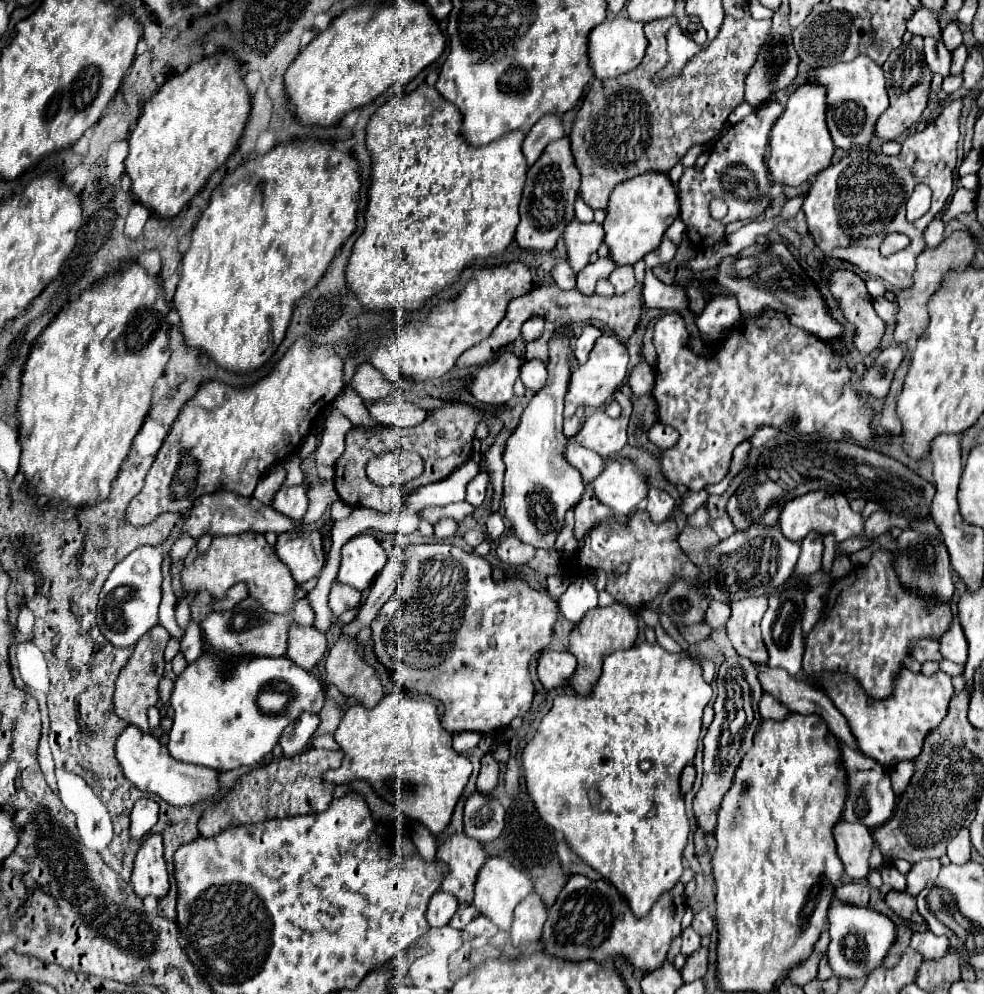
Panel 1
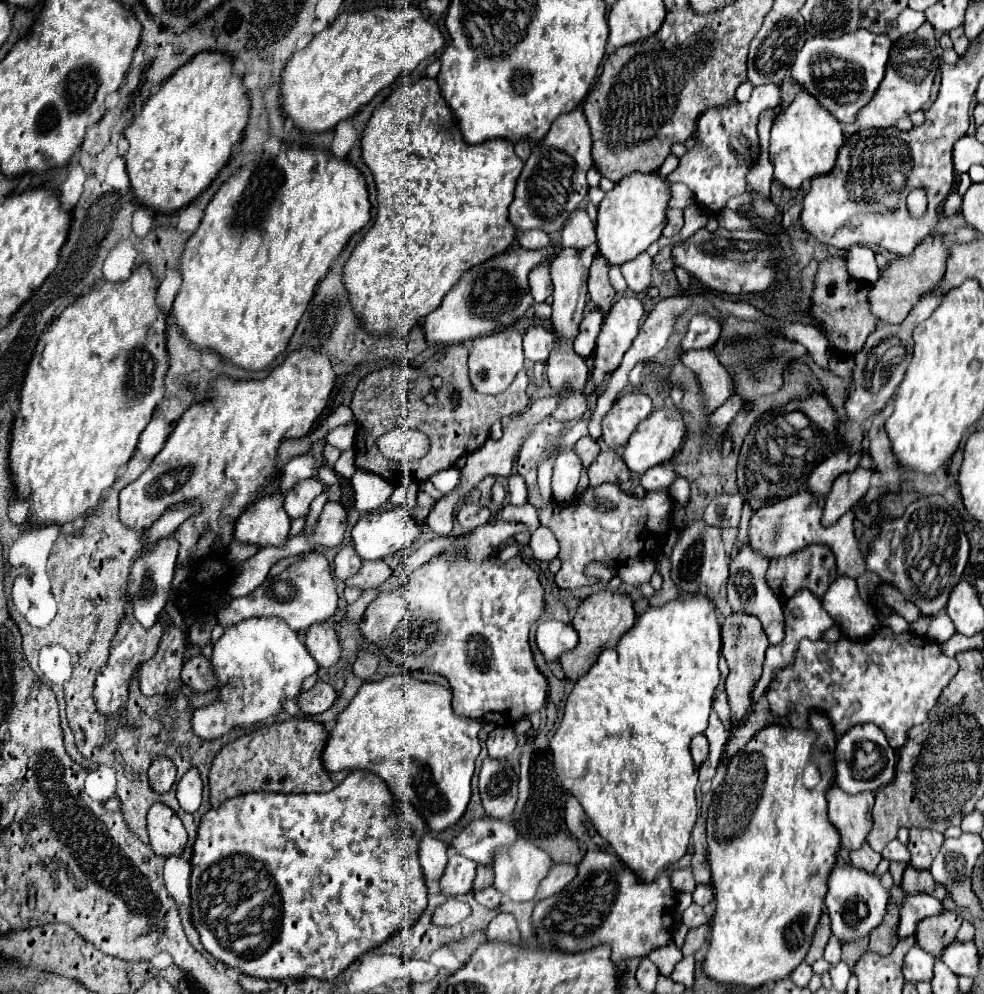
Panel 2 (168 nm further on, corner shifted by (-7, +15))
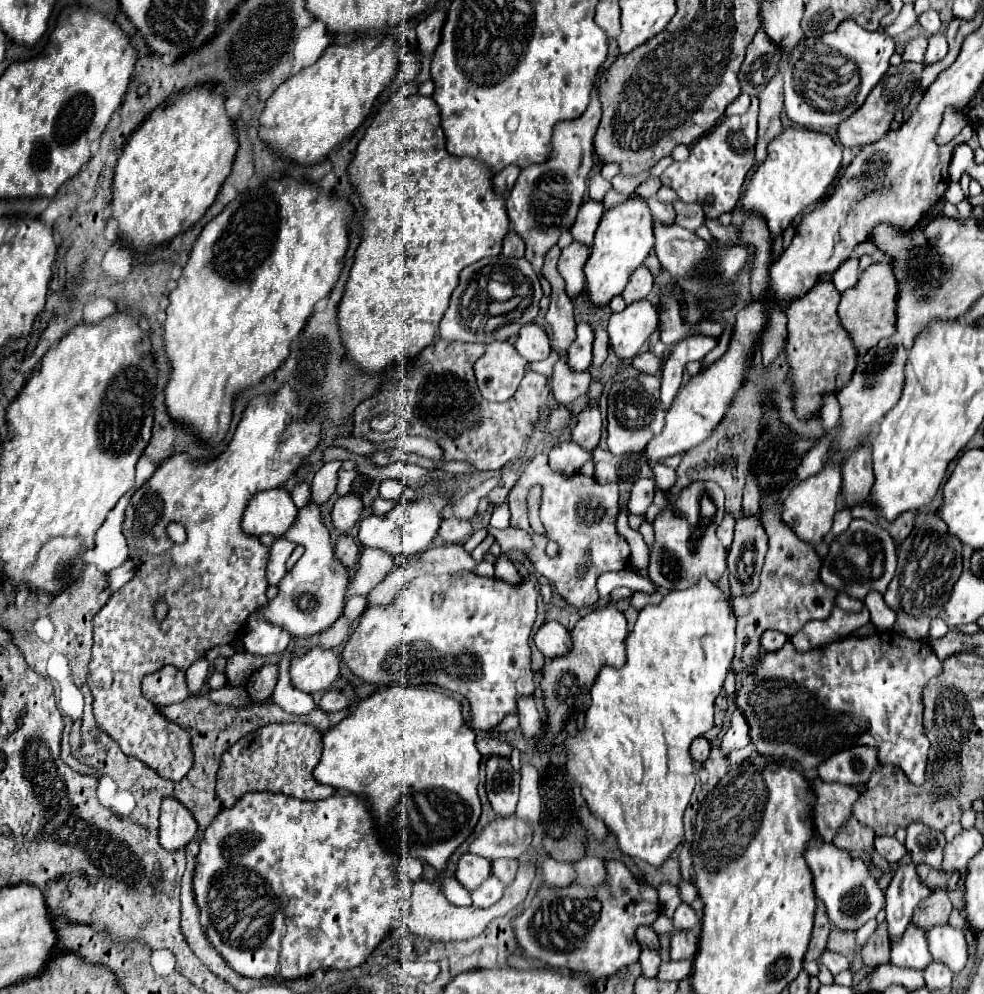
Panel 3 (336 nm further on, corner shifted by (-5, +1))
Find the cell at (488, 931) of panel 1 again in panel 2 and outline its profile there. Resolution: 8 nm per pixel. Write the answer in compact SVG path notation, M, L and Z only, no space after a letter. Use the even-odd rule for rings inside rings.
M488 886L488 888L480 890L480 892L474 892L474 896L486 908L494 908L494 906L498 906L502 902L502 894L494 886Z

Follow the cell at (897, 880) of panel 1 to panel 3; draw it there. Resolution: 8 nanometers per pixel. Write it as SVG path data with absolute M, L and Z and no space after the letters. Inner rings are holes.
M876 838L874 846L878 850L878 854L888 862L888 864L896 864L904 858L906 848L902 844L898 844L896 838Z

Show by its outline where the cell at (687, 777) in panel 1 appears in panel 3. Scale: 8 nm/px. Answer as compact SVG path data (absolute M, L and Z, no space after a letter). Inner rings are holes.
M698 738L696 742L692 742L690 746L690 756L696 764L704 764L710 756L710 742L706 738Z

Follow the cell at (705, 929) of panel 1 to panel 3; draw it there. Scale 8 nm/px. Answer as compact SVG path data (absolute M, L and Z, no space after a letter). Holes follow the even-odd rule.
M682 882L678 888L680 888L680 898L682 898L684 904L690 906L698 898L698 890L696 890L696 886L692 882Z

